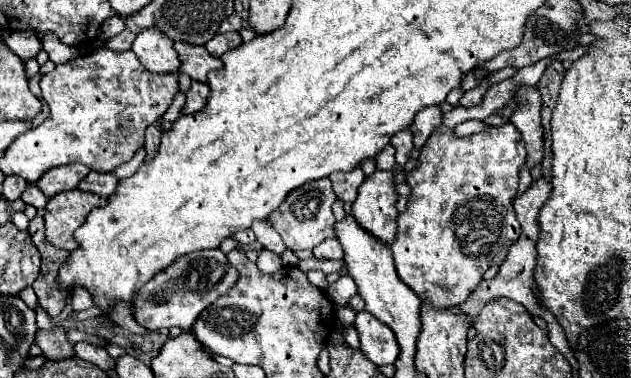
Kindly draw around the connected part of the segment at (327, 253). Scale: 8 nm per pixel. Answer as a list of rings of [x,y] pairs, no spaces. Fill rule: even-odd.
[[[330,237],[324,243],[320,243],[318,247],[314,247],[312,253],[318,259],[342,259],[344,257],[344,249],[340,247],[340,241],[336,237]]]

